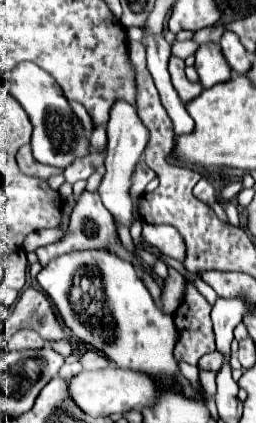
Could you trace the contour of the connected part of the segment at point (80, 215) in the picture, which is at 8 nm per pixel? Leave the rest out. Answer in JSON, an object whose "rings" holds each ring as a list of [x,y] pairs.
{"rings":[[[84,191],[82,197],[76,201],[74,205],[74,211],[70,215],[70,225],[66,229],[66,237],[58,243],[52,243],[52,245],[44,245],[44,247],[38,247],[34,253],[38,255],[38,263],[42,267],[46,267],[54,257],[60,257],[64,253],[70,253],[70,251],[84,251],[84,249],[106,249],[110,253],[116,253],[118,257],[122,257],[124,261],[130,261],[138,273],[146,271],[146,267],[140,263],[140,259],[130,253],[122,243],[120,243],[120,237],[116,233],[116,227],[114,227],[114,219],[110,215],[110,211],[102,205],[100,201],[100,195],[98,193],[90,193],[90,191]]]}

